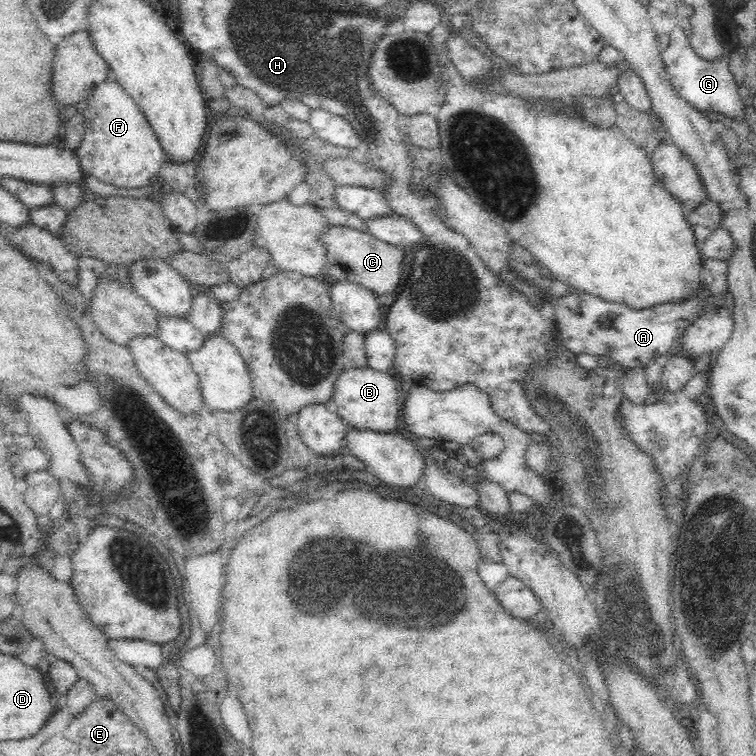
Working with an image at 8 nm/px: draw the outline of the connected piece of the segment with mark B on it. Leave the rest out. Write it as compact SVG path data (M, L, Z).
M347 365L332 386L329 409L354 428L392 433L398 424L400 405L396 382L387 372L380 372L369 366L356 368Z

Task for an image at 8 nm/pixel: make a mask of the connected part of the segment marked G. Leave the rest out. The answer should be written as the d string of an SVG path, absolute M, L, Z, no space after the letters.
M677 25L669 35L670 45L661 55L665 62L665 69L673 84L674 90L686 102L690 103L701 111L722 112L730 118L742 118L744 114L744 104L738 95L738 85L734 82L734 77L728 69L729 55L724 55L723 59L717 61L706 61L694 52L689 37L684 33L684 29Z

